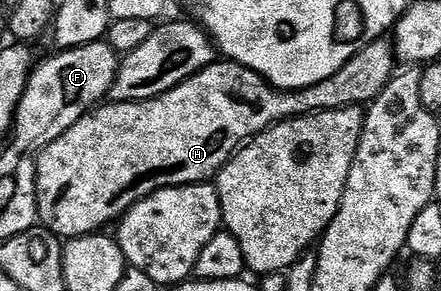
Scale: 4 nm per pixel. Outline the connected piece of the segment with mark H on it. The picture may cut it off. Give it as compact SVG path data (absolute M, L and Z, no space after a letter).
M387 38L376 39L370 45L366 45L334 77L326 81L318 81L318 85L310 85L306 89L297 91L279 91L276 87L271 87L266 80L254 69L246 69L242 65L231 61L214 61L208 67L203 67L197 75L191 75L186 81L182 81L174 89L170 89L164 95L159 95L153 99L143 99L140 103L114 103L101 105L88 112L83 119L78 120L62 137L51 143L46 150L42 151L37 158L37 193L38 211L41 222L54 232L61 239L76 239L78 236L91 235L103 230L107 223L115 224L121 215L127 213L132 206L146 197L150 197L155 191L161 191L167 187L185 187L188 183L207 183L215 180L220 174L220 170L228 164L228 160L244 146L245 143L253 140L276 123L283 123L285 119L301 119L304 115L317 115L319 111L337 111L343 107L360 107L361 105L371 105L386 89L386 85L392 80L394 72L397 70L398 60L396 48Z

